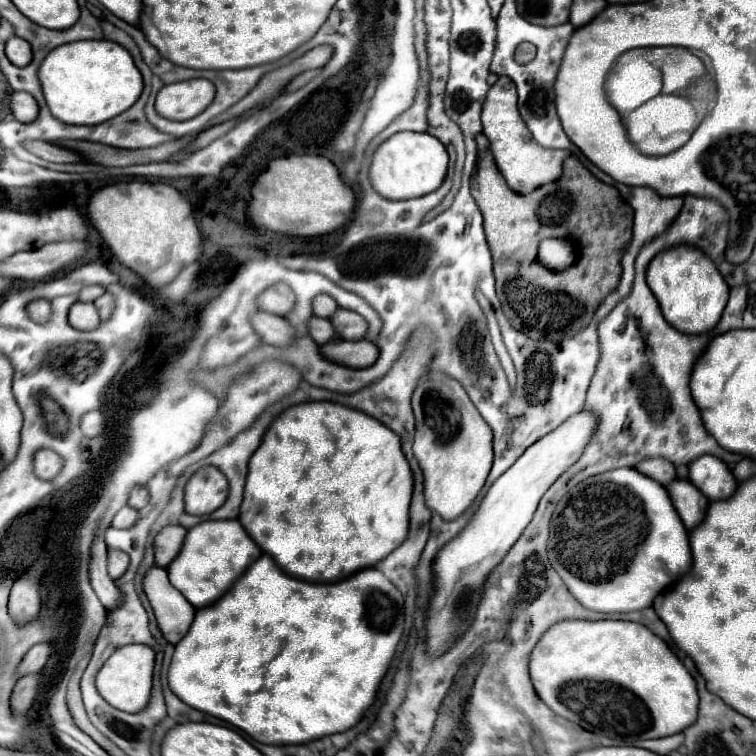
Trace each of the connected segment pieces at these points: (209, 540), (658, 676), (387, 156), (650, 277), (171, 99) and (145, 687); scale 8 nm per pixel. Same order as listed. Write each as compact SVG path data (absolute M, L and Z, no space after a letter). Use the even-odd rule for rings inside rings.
M205 520L187 530L181 552L167 566L167 574L169 582L187 598L189 604L203 608L205 604L219 600L229 590L229 584L233 584L233 580L237 580L237 576L241 576L257 556L261 556L261 550L253 540L249 540L249 534L241 528L239 520Z
M561 620L531 650L529 676L537 696L561 718L585 730L601 728L625 742L663 738L697 720L697 686L683 662L647 626L625 620Z
M397 132L375 150L369 166L369 182L371 188L387 200L419 198L441 186L447 166L449 154L435 136L427 132Z
M679 244L659 252L649 262L645 280L667 322L683 334L709 332L719 322L725 300L729 298L729 286L719 274L715 262L703 250L689 244Z
M205 78L167 84L155 98L155 110L169 120L189 120L211 104L213 94L215 86Z
M143 644L121 646L105 660L101 670L97 672L95 676L97 692L101 694L103 700L107 700L117 710L139 712L141 708L145 708L145 700L149 700L153 666L155 666L155 652L149 646Z

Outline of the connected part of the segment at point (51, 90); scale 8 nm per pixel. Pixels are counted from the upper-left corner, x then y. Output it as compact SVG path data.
M79 40L51 50L37 70L51 114L65 124L101 124L135 104L143 78L131 54L111 40Z

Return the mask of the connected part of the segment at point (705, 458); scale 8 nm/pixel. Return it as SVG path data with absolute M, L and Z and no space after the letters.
M703 454L689 464L689 480L705 492L709 500L725 500L725 496L733 494L737 488L737 480L727 466L717 456L709 454Z

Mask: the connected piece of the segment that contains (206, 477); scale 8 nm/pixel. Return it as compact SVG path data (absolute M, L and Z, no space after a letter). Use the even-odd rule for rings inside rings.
M215 466L199 468L185 484L185 512L205 516L217 510L229 492L225 476Z

